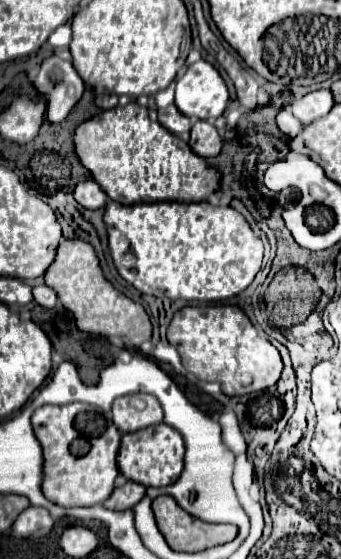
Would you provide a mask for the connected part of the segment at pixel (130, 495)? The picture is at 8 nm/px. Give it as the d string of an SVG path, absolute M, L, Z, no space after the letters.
M126 481L124 485L116 487L114 493L104 501L106 509L114 509L114 511L124 511L124 509L132 509L146 493L146 487L134 481Z

